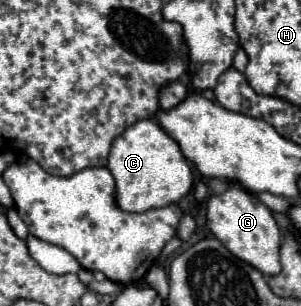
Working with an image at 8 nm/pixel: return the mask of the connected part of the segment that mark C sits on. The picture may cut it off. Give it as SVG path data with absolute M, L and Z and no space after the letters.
M153 119L137 121L113 141L107 169L115 179L115 203L121 211L129 213L177 203L193 187L193 173L179 145Z

